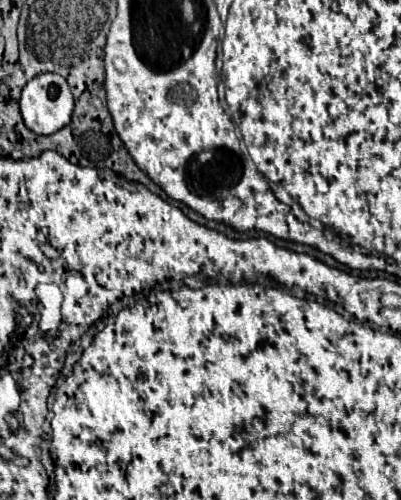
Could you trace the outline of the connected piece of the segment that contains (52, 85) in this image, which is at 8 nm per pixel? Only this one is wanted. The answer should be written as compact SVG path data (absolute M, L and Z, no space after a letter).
M41 74L23 88L21 114L35 134L49 136L71 122L73 94L59 74Z

